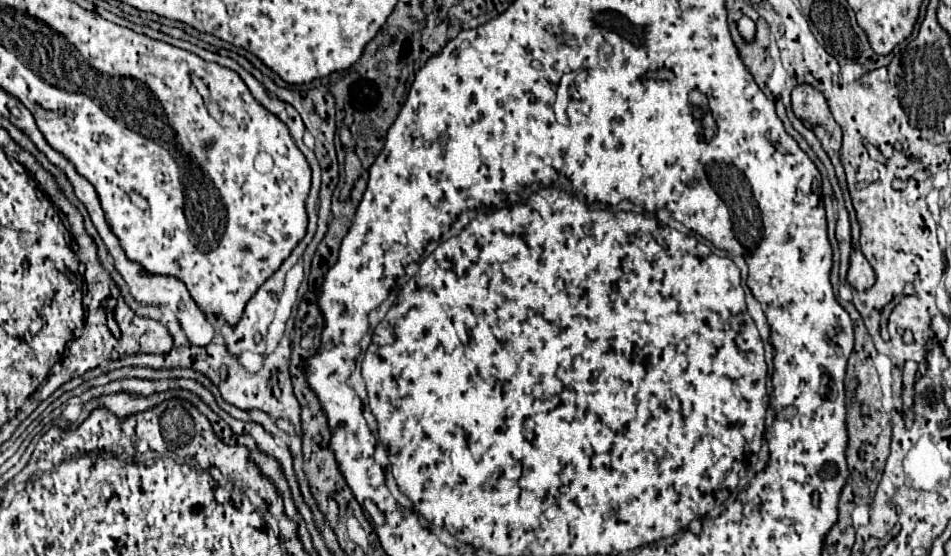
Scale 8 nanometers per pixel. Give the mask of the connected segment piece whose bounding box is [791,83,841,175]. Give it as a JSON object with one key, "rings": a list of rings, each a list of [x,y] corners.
{"rings":[[[801,83],[791,91],[791,107],[793,107],[793,113],[803,121],[803,125],[817,135],[833,167],[841,175],[841,169],[839,169],[841,129],[835,123],[823,93],[807,83]]]}

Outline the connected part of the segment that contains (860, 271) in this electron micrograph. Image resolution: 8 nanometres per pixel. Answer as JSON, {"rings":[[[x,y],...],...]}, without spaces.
{"rings":[[[859,249],[851,251],[851,267],[847,273],[847,281],[857,291],[865,291],[865,289],[873,287],[873,283],[875,283],[875,273]]]}

